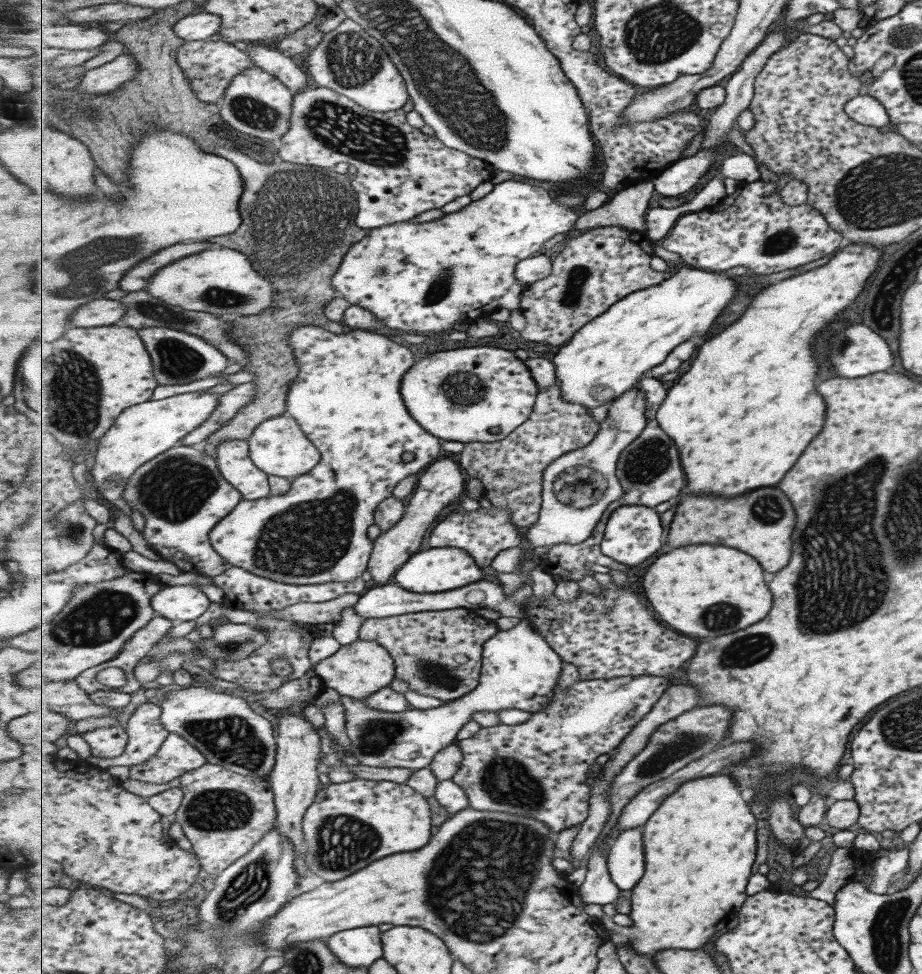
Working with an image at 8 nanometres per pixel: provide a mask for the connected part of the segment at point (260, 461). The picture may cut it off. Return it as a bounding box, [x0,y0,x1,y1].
[249,416,322,479]

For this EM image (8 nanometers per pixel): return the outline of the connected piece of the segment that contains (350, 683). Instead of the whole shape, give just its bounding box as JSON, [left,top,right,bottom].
[312,640,396,700]

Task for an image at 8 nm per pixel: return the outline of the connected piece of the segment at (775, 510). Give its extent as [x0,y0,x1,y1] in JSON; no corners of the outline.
[669,488,797,572]

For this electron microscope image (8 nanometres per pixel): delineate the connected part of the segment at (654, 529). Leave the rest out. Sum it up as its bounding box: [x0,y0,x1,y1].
[602,504,663,566]

